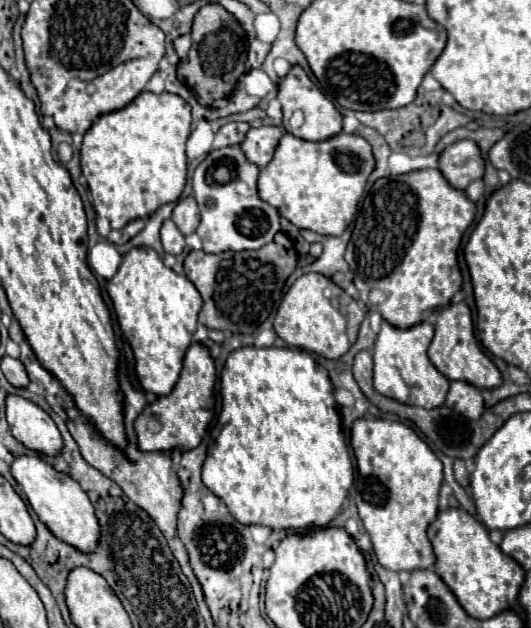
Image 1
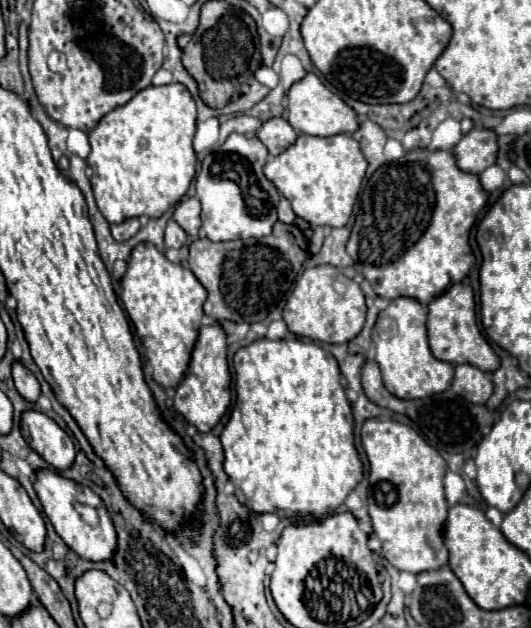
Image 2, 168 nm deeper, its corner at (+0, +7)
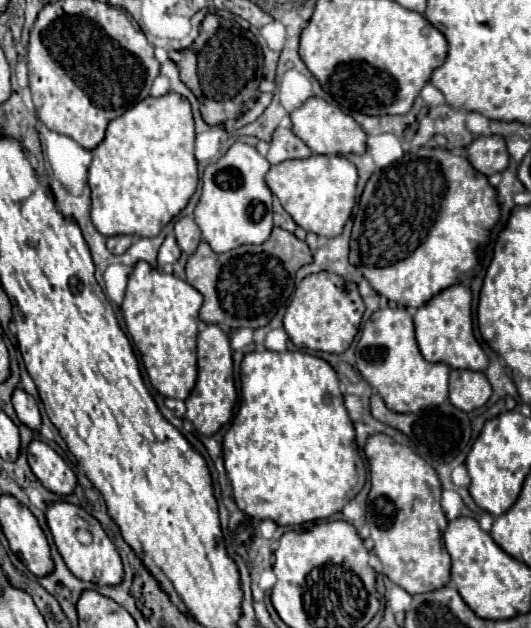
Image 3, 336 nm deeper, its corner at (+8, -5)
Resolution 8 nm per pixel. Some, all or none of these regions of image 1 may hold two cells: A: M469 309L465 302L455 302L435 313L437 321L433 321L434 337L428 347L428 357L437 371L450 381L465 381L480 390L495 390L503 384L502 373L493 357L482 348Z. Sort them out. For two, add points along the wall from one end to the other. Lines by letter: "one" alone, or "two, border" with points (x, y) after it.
A: one

